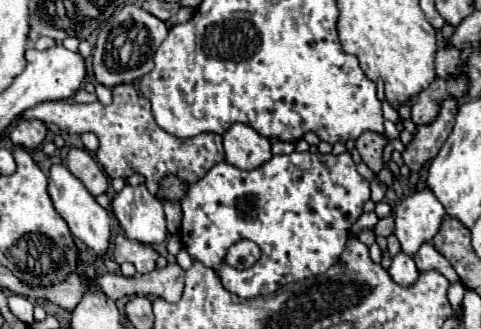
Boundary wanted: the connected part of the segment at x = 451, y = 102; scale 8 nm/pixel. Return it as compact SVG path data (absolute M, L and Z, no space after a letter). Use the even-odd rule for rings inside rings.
M447 96L439 104L439 114L431 124L419 124L413 140L403 150L403 162L409 166L409 170L417 172L421 170L429 160L433 160L439 152L439 148L445 144L453 130L455 112L459 108L459 100L453 96Z

